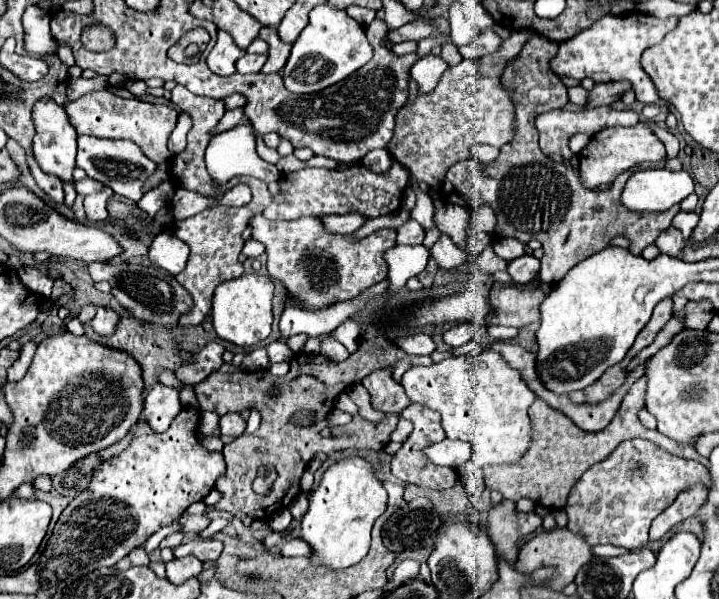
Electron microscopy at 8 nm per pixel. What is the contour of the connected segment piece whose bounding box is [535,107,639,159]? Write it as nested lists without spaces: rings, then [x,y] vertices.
[[[597,107],[597,109],[579,109],[579,111],[567,111],[567,109],[557,109],[557,111],[547,111],[537,117],[537,131],[539,131],[539,145],[545,155],[549,153],[559,153],[563,159],[571,159],[569,151],[569,139],[575,133],[587,133],[595,135],[605,127],[611,125],[635,125],[639,121],[639,115],[633,109],[613,109],[613,107]]]

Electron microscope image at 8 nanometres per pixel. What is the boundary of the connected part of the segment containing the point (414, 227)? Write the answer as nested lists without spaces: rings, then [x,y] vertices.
[[[409,219],[407,223],[403,223],[397,229],[397,243],[419,245],[419,243],[423,243],[423,237],[425,237],[425,231],[423,231],[423,227],[415,219]]]

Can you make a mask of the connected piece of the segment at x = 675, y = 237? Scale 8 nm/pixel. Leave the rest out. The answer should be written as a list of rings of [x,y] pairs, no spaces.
[[[669,227],[669,229],[665,229],[665,231],[657,237],[655,245],[659,247],[661,253],[665,253],[665,255],[675,255],[675,257],[677,257],[677,255],[681,253],[681,249],[685,247],[685,241],[683,241],[683,235],[681,235],[679,229]]]

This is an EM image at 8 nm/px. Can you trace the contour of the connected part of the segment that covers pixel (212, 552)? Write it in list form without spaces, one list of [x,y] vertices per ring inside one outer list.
[[[195,539],[195,541],[187,541],[183,545],[179,545],[173,551],[173,557],[185,557],[185,555],[195,555],[199,561],[215,561],[221,555],[223,543],[215,541],[215,539]]]

